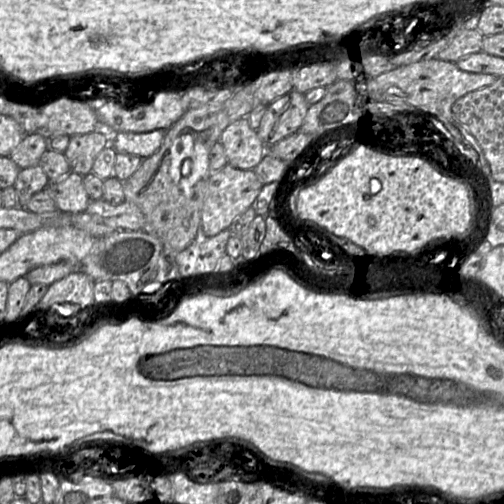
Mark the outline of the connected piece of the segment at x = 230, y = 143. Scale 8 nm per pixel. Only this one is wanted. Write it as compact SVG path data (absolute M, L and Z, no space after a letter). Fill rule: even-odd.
M246 117L227 126L219 142L225 149L228 163L241 170L253 170L266 154L267 147Z

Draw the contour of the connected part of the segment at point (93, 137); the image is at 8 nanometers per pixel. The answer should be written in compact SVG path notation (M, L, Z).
M104 128L70 136L64 155L71 171L81 176L92 173L92 167L97 155L111 144L111 133Z

